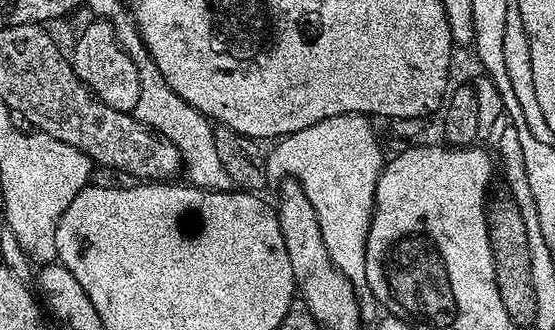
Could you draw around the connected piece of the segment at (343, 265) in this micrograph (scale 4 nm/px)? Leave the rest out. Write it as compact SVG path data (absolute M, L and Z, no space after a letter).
M363 114L330 116L302 132L285 134L266 154L269 179L291 180L304 189L318 216L330 260L353 284L364 282L366 240L376 208L376 185L386 161L372 122Z

